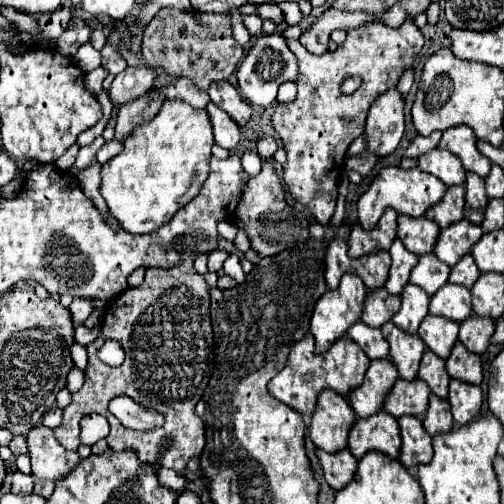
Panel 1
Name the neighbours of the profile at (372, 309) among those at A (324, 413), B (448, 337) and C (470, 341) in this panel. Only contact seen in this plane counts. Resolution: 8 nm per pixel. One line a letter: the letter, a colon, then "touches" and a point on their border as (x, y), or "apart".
A: apart
B: apart
C: apart

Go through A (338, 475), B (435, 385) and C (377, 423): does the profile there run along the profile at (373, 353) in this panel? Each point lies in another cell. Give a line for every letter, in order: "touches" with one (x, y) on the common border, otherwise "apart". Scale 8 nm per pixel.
A: apart
B: apart
C: apart

